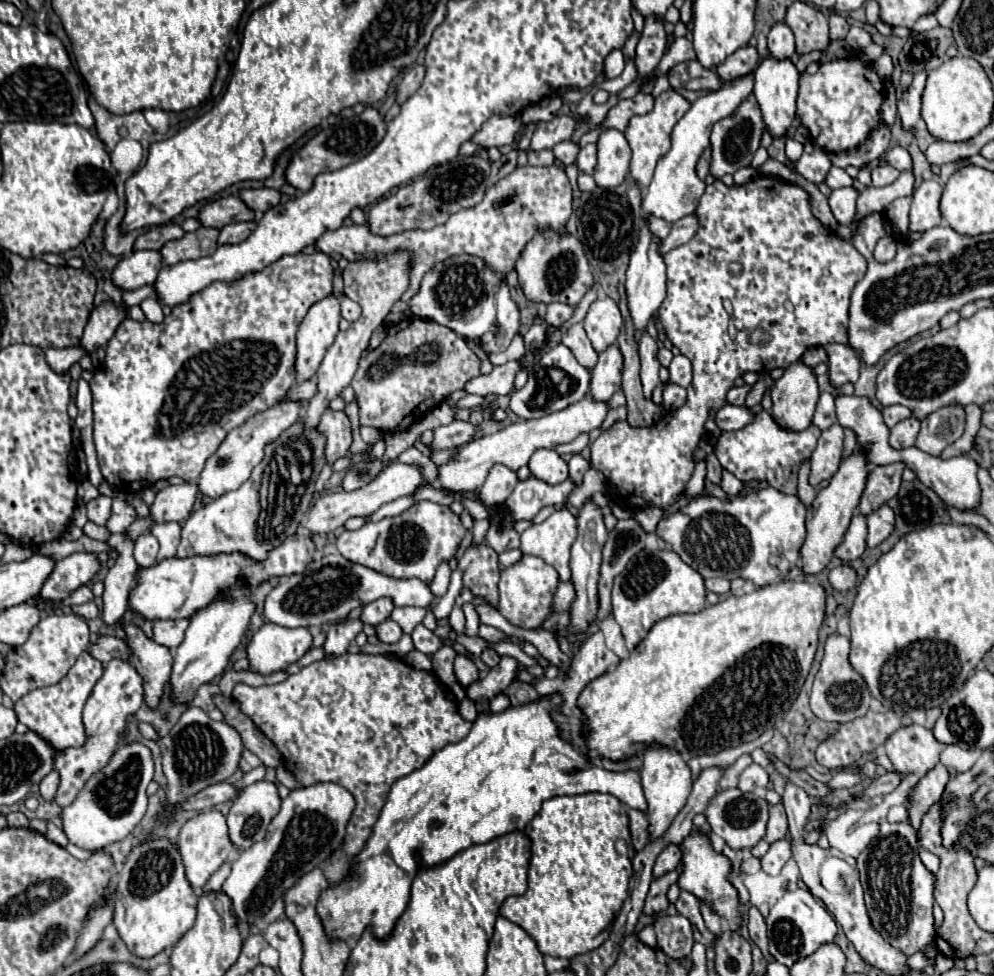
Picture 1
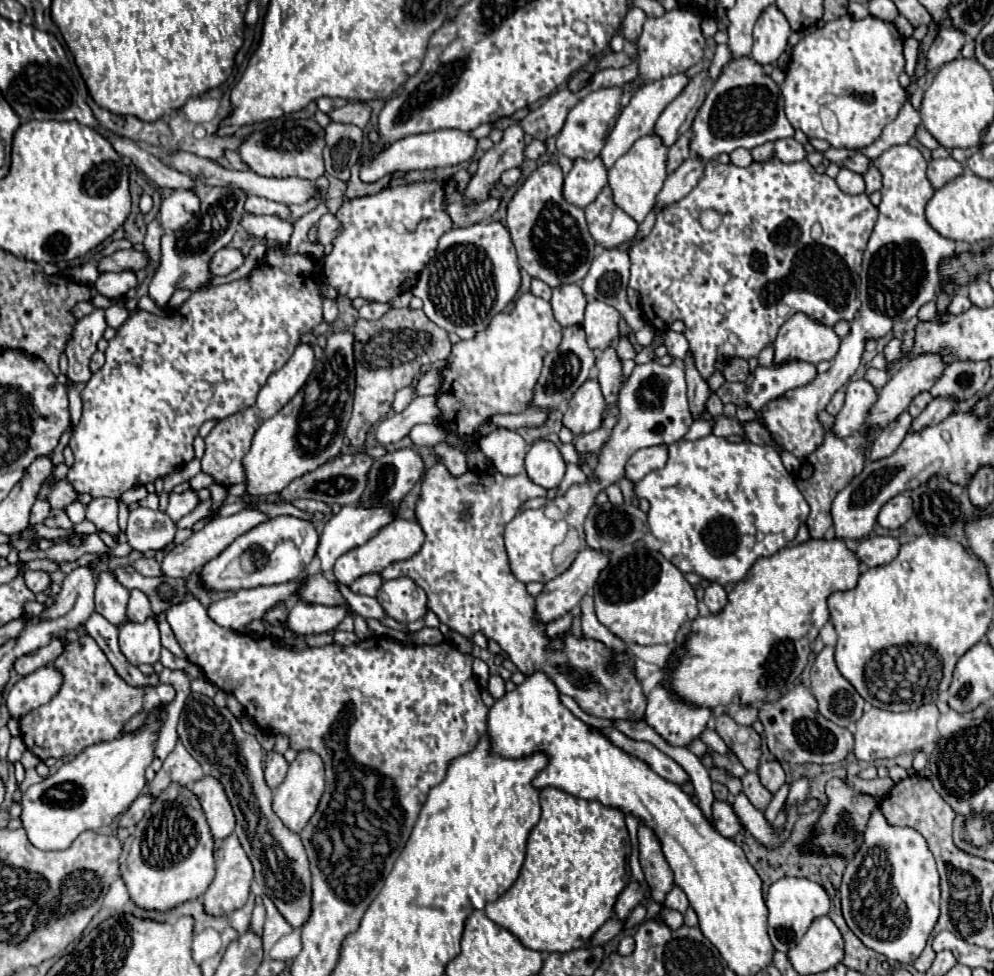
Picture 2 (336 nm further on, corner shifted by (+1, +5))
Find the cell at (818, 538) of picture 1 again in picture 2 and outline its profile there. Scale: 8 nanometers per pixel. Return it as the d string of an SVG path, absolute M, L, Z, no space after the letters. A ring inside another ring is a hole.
M921 353L921 355L917 355L915 359L905 361L905 363L891 375L889 383L881 389L877 403L873 405L873 409L871 409L871 413L869 413L867 427L871 427L871 429L885 427L889 421L893 421L899 413L903 413L903 411L909 407L909 403L913 401L915 395L919 395L921 391L929 391L929 389L935 385L935 381L943 375L945 369L947 369L947 363L941 359L939 353Z

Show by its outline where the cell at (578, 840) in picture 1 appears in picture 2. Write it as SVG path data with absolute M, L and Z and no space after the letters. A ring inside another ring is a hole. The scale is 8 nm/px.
M555 787L541 789L541 819L527 839L523 869L511 889L485 907L485 915L511 931L527 949L567 953L587 945L587 937L613 917L617 895L627 885L627 841L625 815L621 809L605 807L599 801L573 797Z

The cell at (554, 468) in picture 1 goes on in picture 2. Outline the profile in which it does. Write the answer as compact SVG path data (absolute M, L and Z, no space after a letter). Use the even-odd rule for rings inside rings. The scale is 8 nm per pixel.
M541 439L531 445L525 457L525 469L535 485L541 485L545 489L555 489L559 487L565 475L565 461L559 449L551 441Z

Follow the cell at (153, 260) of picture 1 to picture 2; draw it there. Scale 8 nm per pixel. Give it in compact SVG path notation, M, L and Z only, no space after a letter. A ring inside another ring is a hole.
M121 271L121 273L101 273L99 279L95 281L95 289L103 297L121 297L129 293L129 289L137 287L137 279L131 271Z

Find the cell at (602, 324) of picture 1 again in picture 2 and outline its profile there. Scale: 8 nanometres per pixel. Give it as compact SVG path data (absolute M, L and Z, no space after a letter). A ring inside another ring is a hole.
M589 301L585 309L583 329L591 349L607 349L619 337L621 315L615 307L603 305L603 301Z

